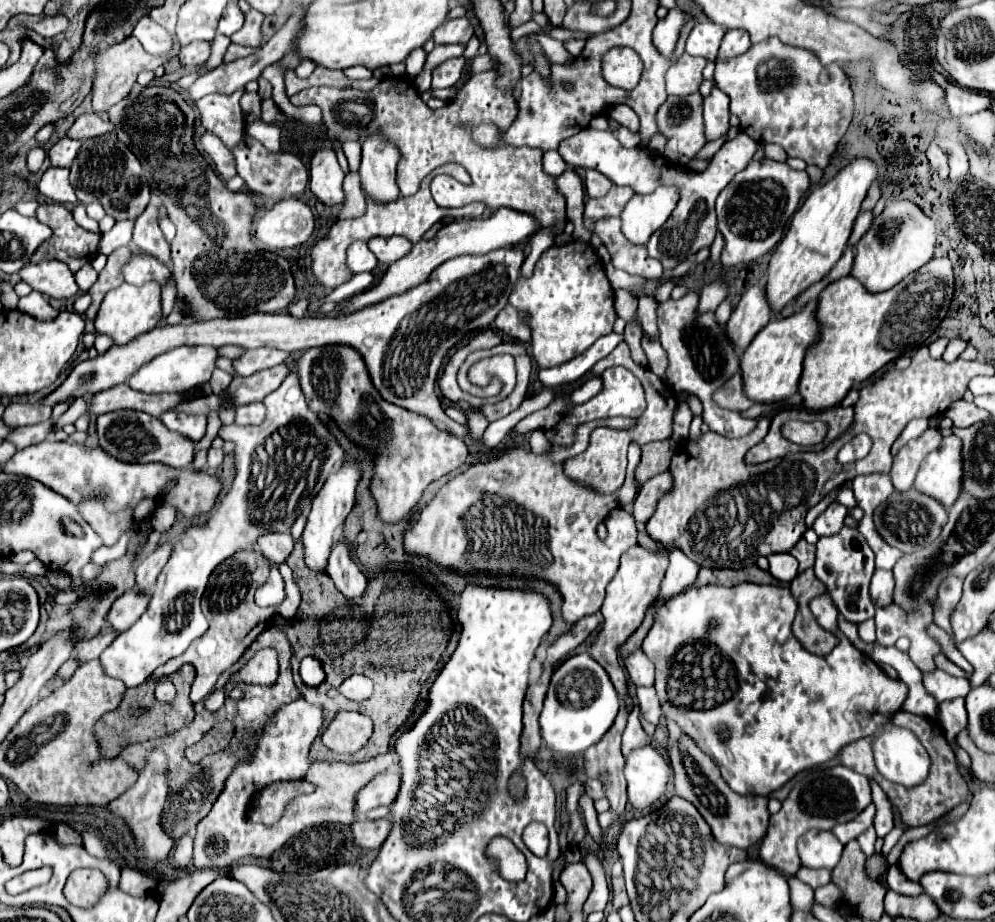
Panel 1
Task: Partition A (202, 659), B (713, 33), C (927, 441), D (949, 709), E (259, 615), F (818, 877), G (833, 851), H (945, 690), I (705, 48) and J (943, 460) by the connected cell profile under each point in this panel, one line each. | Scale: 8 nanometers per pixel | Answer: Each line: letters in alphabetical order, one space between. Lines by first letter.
A E
B I
C
D
F
G
H
J

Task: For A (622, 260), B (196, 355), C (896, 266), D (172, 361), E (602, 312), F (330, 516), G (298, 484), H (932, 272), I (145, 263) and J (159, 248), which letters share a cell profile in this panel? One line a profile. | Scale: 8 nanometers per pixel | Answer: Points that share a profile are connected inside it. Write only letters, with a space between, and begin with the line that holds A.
A
B D
C
E
F
G
H
I
J

